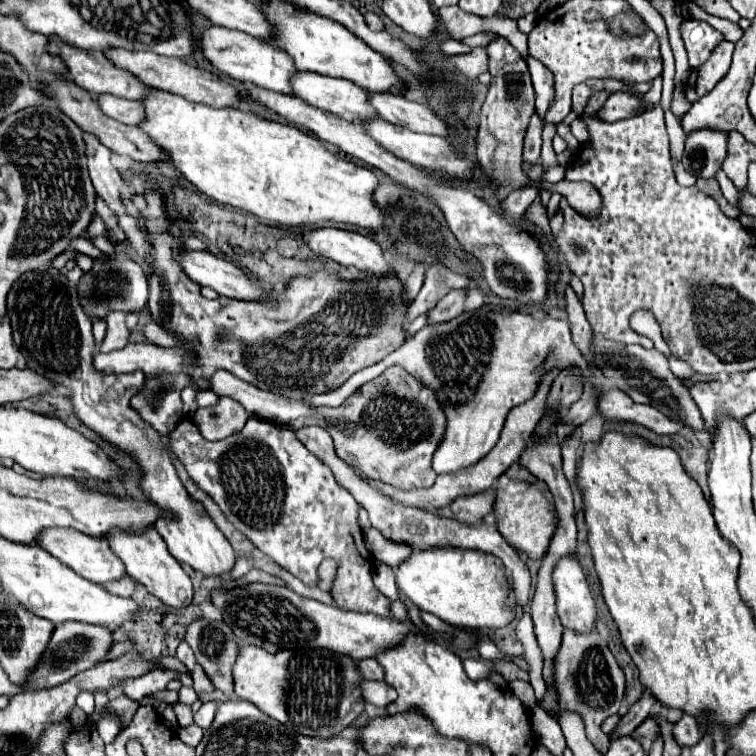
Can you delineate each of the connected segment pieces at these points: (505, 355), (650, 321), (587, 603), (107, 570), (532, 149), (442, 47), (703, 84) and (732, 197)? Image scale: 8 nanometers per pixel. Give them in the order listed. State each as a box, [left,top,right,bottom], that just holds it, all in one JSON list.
[[311,307,683,475],[630,311,670,358],[553,557,599,633],[35,527,125,583],[523,115,543,165],[439,39,471,55],[689,41,735,101],[717,173,741,203]]

